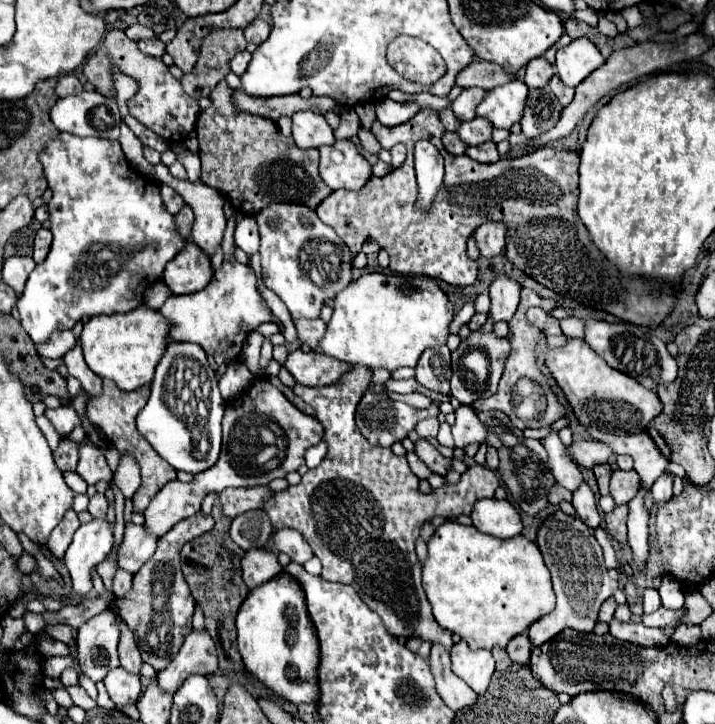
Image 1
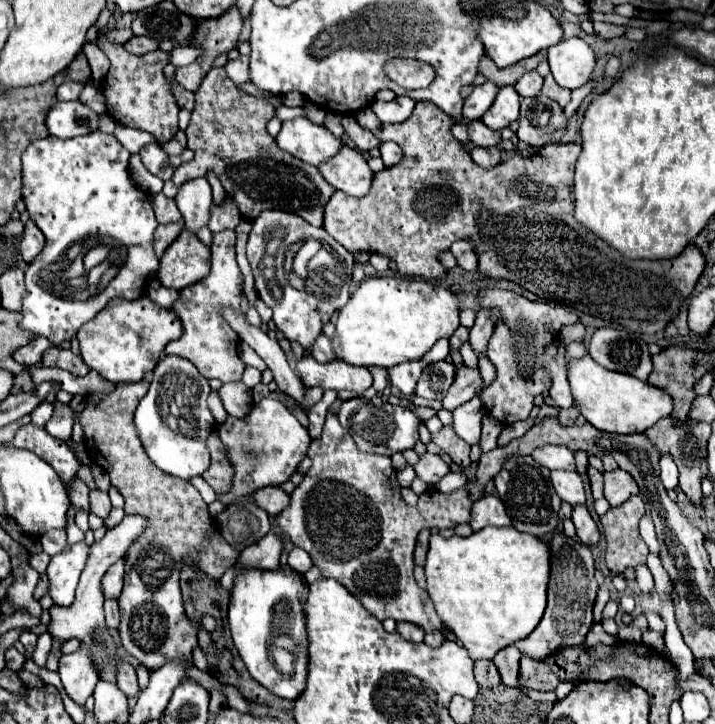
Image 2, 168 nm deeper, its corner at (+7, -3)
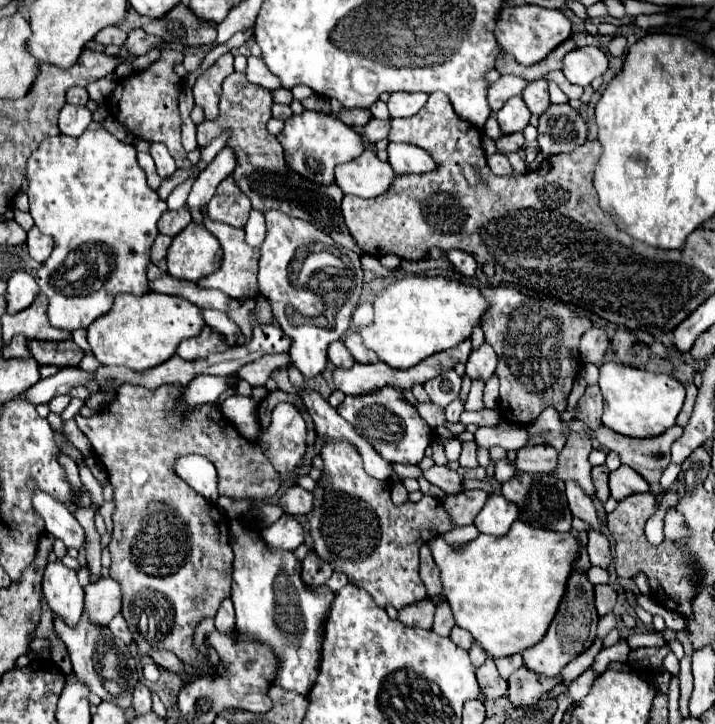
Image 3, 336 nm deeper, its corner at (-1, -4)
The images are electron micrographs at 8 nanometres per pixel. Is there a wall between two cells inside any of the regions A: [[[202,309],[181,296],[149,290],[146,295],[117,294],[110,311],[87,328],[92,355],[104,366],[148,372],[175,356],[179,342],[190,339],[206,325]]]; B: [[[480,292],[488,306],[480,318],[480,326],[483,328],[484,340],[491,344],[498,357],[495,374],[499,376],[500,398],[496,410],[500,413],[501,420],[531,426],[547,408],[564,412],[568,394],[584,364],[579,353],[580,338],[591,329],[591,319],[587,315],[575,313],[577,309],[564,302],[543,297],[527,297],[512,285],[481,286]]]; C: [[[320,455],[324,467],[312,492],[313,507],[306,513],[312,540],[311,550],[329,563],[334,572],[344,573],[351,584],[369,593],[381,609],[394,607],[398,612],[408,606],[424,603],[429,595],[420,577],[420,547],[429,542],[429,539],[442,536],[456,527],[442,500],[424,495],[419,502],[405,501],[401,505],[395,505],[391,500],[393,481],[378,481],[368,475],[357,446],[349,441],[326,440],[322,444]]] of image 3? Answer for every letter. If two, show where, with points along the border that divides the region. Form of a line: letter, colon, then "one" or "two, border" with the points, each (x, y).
A: one
B: one
C: one

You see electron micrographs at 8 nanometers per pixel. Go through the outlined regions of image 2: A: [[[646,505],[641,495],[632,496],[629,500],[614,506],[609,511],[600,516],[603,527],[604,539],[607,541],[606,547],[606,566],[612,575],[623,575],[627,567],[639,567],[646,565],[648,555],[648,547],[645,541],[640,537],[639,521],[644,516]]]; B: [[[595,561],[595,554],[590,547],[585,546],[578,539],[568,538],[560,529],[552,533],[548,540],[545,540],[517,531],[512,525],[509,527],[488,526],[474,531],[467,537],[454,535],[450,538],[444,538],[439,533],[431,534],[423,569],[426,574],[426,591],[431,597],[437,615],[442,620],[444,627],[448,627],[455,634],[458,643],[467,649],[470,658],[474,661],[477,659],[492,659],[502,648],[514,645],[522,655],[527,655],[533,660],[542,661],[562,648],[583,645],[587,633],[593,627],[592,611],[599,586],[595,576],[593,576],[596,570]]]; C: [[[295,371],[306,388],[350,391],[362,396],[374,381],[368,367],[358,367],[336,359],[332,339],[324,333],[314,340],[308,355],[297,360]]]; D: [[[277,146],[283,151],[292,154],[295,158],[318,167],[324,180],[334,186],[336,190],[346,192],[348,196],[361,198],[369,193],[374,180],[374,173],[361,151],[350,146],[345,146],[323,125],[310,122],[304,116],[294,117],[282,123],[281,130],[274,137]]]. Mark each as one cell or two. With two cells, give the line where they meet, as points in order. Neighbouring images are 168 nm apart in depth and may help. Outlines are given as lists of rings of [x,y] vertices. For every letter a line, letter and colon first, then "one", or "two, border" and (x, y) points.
A: one
B: two, border (547, 540), (546, 542), (549, 547), (547, 601), (537, 625), (514, 644)
C: two, border (308, 355), (320, 362), (328, 362), (335, 359)
D: two, border (343, 144), (332, 157), (325, 160), (319, 167)

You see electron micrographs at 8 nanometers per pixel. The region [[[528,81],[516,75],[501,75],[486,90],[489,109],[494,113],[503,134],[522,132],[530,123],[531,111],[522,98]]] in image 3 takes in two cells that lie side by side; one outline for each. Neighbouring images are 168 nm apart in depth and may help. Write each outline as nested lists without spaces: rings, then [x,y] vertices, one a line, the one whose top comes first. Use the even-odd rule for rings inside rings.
[[[501,75],[499,80],[495,80],[488,90],[486,90],[486,100],[492,113],[496,113],[505,105],[506,101],[513,96],[522,96],[528,81],[516,75]]]
[[[522,96],[510,97],[505,105],[494,115],[503,134],[522,132],[530,123],[531,111],[527,108]]]

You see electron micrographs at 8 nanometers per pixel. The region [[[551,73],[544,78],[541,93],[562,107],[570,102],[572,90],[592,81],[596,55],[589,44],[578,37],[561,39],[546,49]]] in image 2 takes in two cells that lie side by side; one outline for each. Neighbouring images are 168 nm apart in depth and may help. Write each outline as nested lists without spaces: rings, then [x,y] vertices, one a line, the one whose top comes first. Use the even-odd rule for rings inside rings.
[[[578,37],[561,39],[546,49],[553,79],[562,88],[576,90],[592,81],[596,55],[589,44]]]
[[[550,73],[544,78],[541,93],[550,98],[550,100],[557,102],[557,104],[562,107],[565,107],[566,104],[570,102],[572,96],[572,91],[559,86]]]

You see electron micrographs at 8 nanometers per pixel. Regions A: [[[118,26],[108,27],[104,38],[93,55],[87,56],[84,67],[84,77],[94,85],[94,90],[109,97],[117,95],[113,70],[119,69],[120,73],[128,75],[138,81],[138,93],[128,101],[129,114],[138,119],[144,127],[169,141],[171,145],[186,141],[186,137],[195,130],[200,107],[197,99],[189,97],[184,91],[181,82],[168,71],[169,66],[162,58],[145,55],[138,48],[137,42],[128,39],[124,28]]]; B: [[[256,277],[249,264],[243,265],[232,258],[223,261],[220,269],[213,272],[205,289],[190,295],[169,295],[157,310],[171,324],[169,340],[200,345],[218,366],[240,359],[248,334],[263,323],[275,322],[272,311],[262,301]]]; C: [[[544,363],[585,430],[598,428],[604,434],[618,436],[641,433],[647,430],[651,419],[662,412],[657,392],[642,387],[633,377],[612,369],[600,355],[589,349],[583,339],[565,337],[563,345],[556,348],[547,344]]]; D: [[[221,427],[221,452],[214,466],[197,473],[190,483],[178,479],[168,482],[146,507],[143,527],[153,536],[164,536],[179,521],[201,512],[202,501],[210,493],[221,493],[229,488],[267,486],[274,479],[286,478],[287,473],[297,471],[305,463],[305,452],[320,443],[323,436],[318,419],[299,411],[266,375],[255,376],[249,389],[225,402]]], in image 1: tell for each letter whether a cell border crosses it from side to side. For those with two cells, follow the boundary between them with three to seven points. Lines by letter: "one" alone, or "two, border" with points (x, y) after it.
A: one
B: one
C: one
D: one

